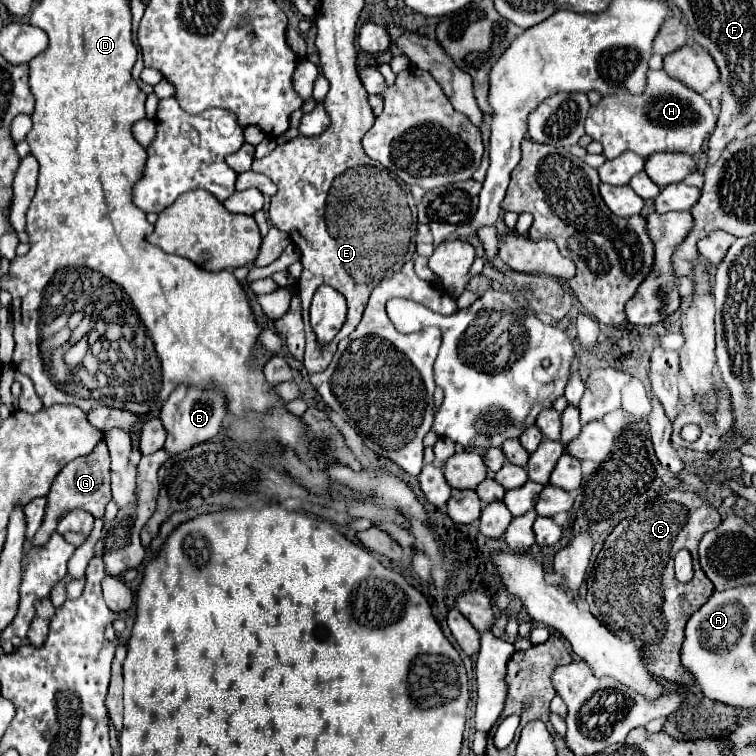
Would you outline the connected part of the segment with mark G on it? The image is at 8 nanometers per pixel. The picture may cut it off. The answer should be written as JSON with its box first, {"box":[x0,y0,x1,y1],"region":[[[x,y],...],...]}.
{"box":[24,441,112,553],"region":[[[100,441],[90,455],[78,457],[72,463],[68,463],[54,477],[46,499],[48,499],[48,503],[46,503],[46,513],[44,513],[44,525],[40,525],[40,529],[36,531],[36,537],[32,541],[24,543],[24,553],[28,553],[28,549],[32,549],[32,547],[44,545],[50,539],[50,535],[56,531],[58,521],[72,509],[84,509],[84,511],[92,513],[94,517],[104,517],[104,507],[112,499],[112,493],[110,493],[110,455],[108,455],[108,447],[104,445],[104,441]]]}

